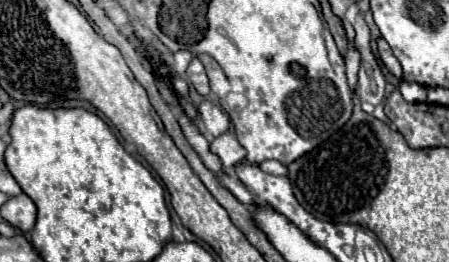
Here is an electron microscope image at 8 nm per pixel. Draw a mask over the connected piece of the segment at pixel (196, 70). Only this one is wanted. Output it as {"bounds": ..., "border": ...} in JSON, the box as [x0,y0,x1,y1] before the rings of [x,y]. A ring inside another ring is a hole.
{"bounds":[186,56,210,96],"border":[[[196,56],[190,62],[190,66],[186,70],[186,76],[194,84],[194,88],[196,88],[198,94],[202,94],[202,96],[208,96],[210,94],[210,84],[208,84],[208,78],[206,78],[206,70],[204,70],[202,62]]]}

